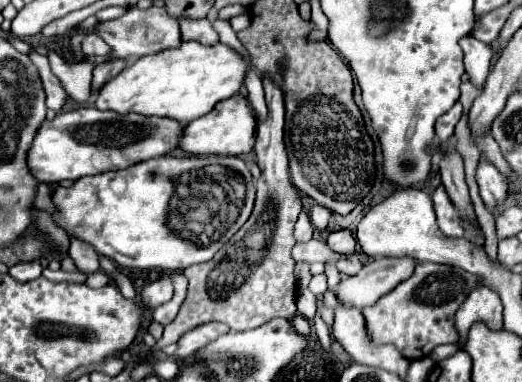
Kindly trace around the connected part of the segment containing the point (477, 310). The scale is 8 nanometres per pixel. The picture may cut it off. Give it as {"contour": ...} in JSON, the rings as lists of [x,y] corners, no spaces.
{"contour":[[[486,286],[476,288],[466,302],[456,312],[456,330],[458,330],[458,350],[464,348],[468,330],[474,322],[484,322],[490,330],[500,330],[502,326],[502,306],[500,296]]]}

